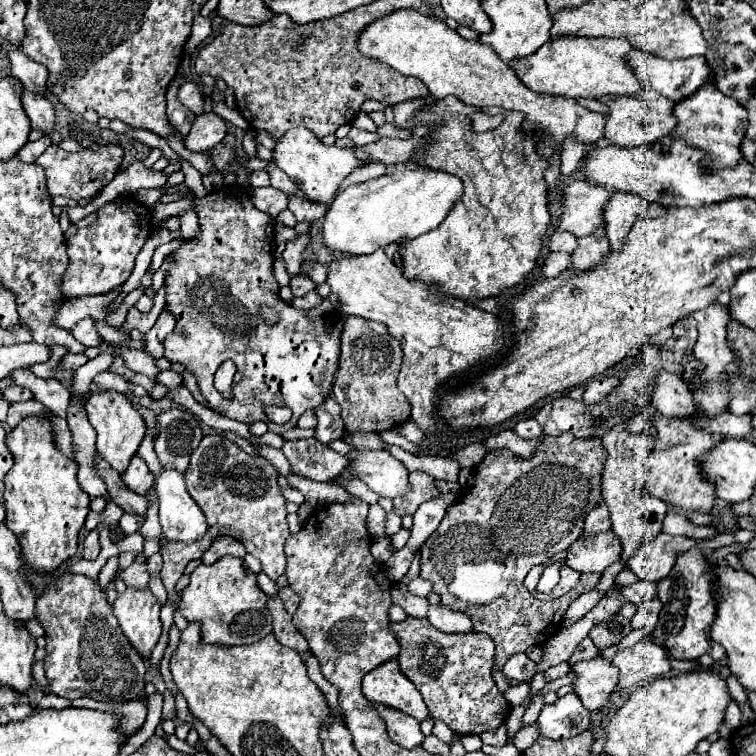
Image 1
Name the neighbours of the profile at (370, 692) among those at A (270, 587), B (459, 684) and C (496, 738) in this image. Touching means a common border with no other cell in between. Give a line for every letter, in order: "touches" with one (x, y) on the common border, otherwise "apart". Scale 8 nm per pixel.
A: apart
B: touches (414, 685)
C: apart

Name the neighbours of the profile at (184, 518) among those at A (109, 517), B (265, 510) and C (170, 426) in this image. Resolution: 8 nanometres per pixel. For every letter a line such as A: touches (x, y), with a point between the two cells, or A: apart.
A: apart
B: touches (200, 509)
C: touches (174, 469)

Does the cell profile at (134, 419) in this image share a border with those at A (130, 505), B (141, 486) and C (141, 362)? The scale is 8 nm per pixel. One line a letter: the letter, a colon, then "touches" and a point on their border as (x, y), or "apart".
A: touches (108, 463)
B: touches (129, 463)
C: apart

